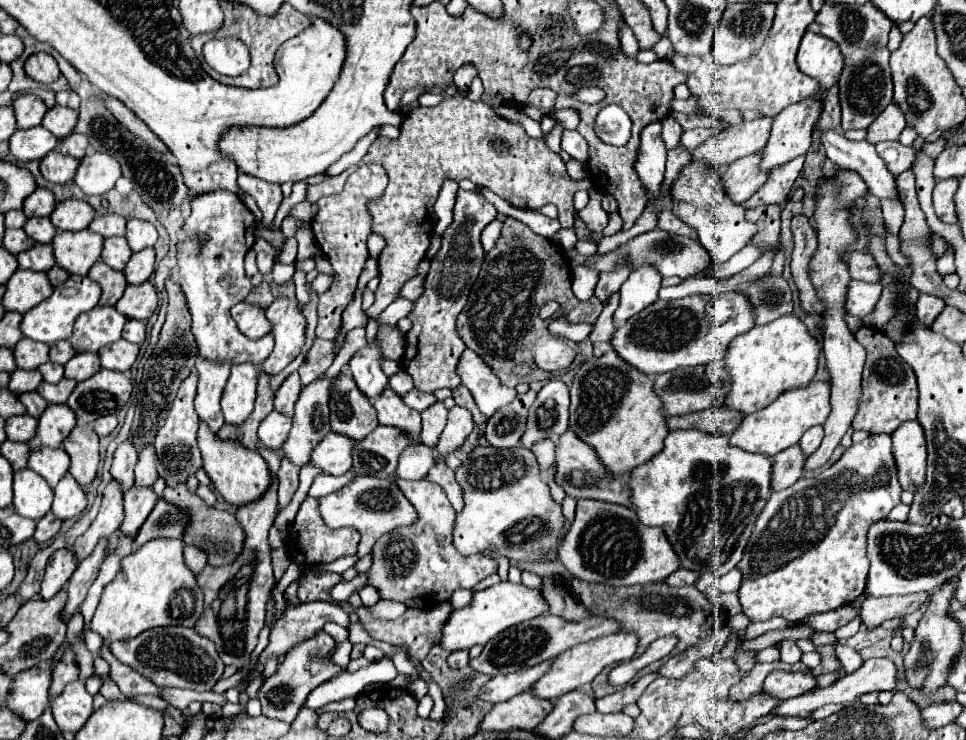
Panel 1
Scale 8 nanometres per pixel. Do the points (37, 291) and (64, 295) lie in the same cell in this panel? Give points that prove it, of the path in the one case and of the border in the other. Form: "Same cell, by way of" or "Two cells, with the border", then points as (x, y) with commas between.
Two cells, with the border (23, 315), (31, 310), (31, 308), (37, 307), (43, 300), (49, 298), (54, 292), (54, 287)

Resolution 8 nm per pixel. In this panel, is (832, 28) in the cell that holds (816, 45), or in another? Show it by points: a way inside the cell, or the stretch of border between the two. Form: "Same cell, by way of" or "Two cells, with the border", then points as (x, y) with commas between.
Two cells, with the border (808, 31), (833, 40), (833, 42), (837, 43), (838, 49), (841, 49), (844, 66), (838, 83)

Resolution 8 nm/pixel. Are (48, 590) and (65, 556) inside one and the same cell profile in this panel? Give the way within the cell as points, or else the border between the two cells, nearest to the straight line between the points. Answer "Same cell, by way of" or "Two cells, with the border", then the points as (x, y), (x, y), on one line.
Same cell, by way of (52, 572), (58, 564)

